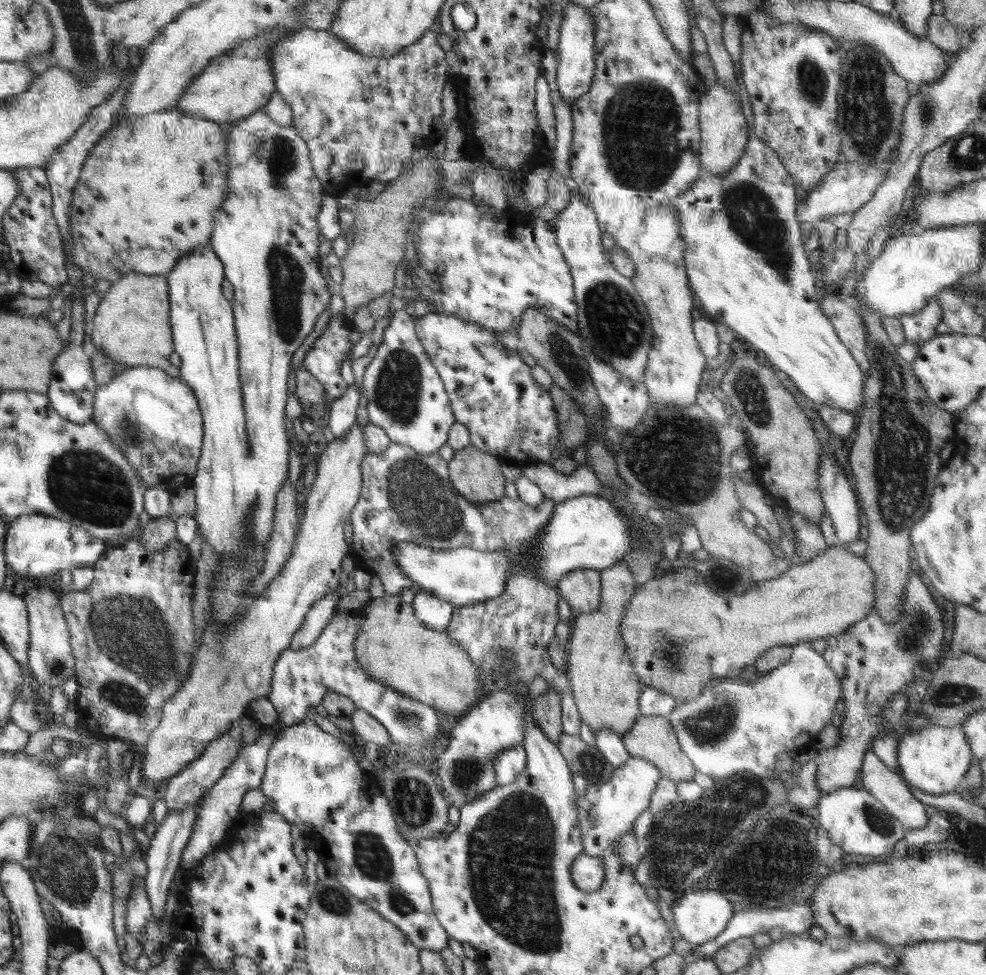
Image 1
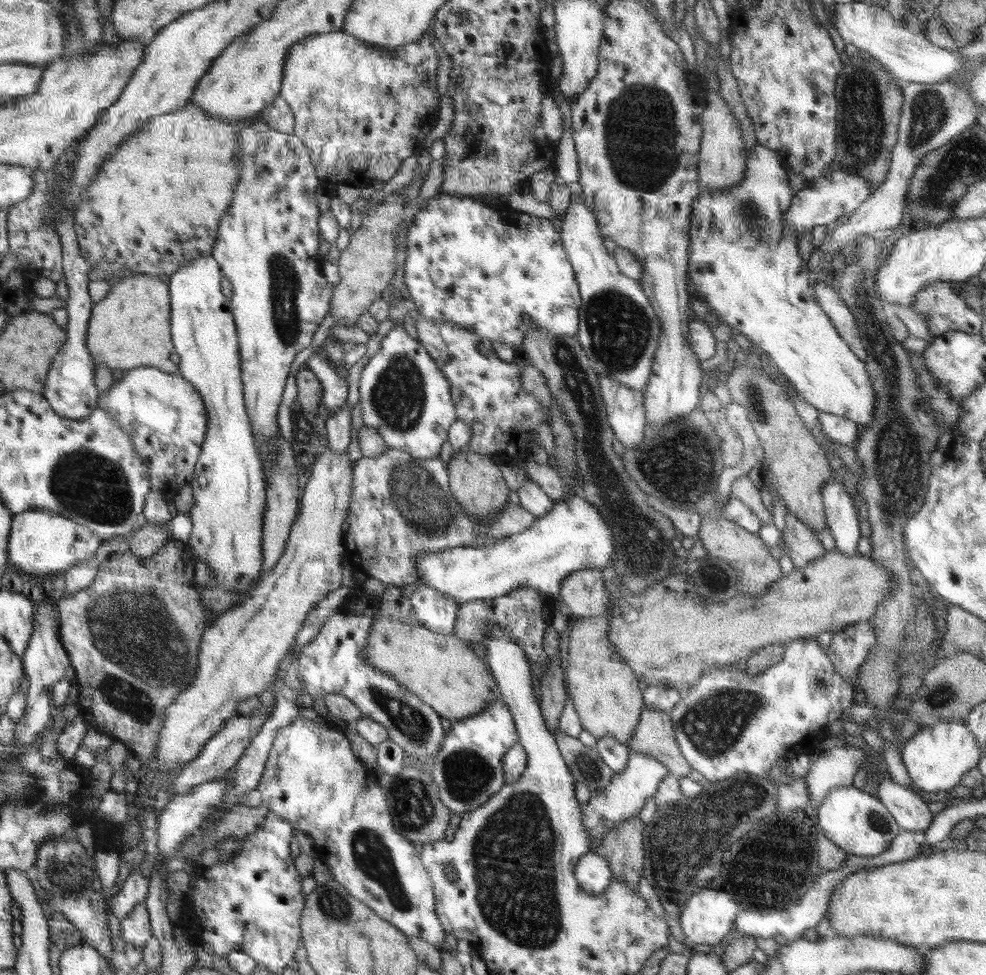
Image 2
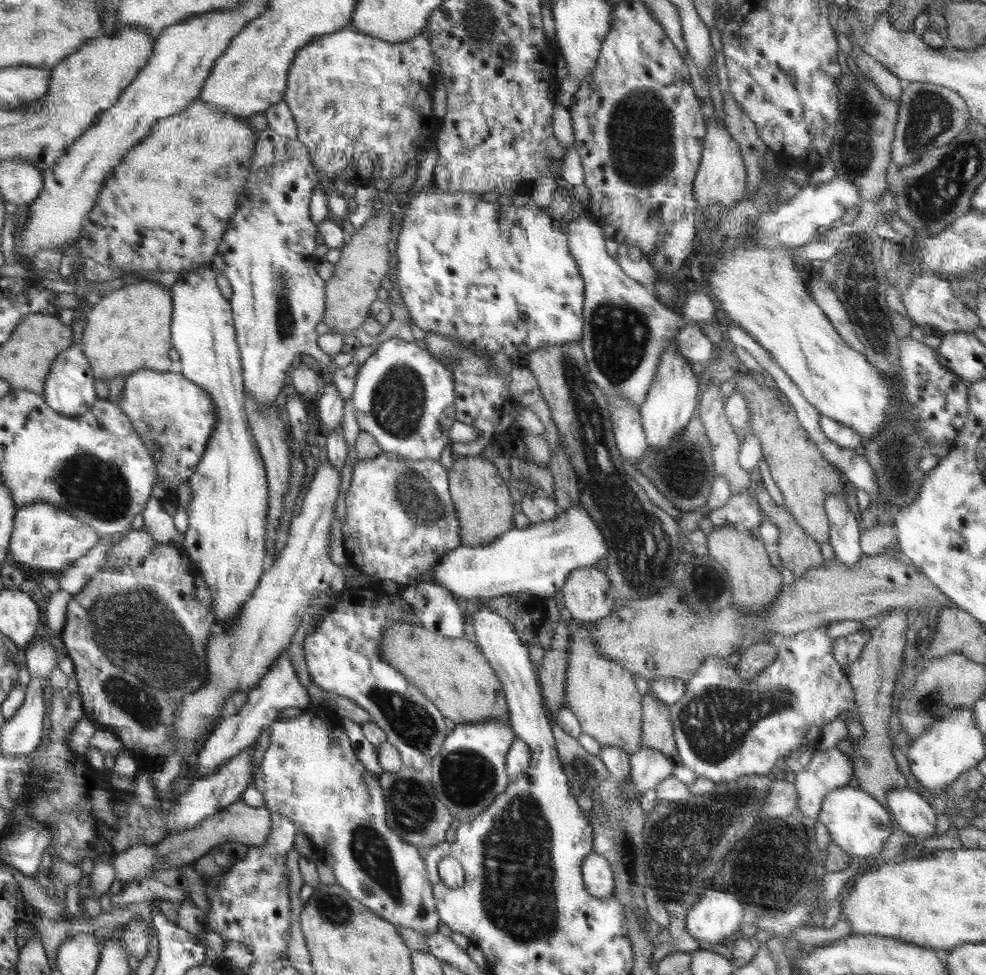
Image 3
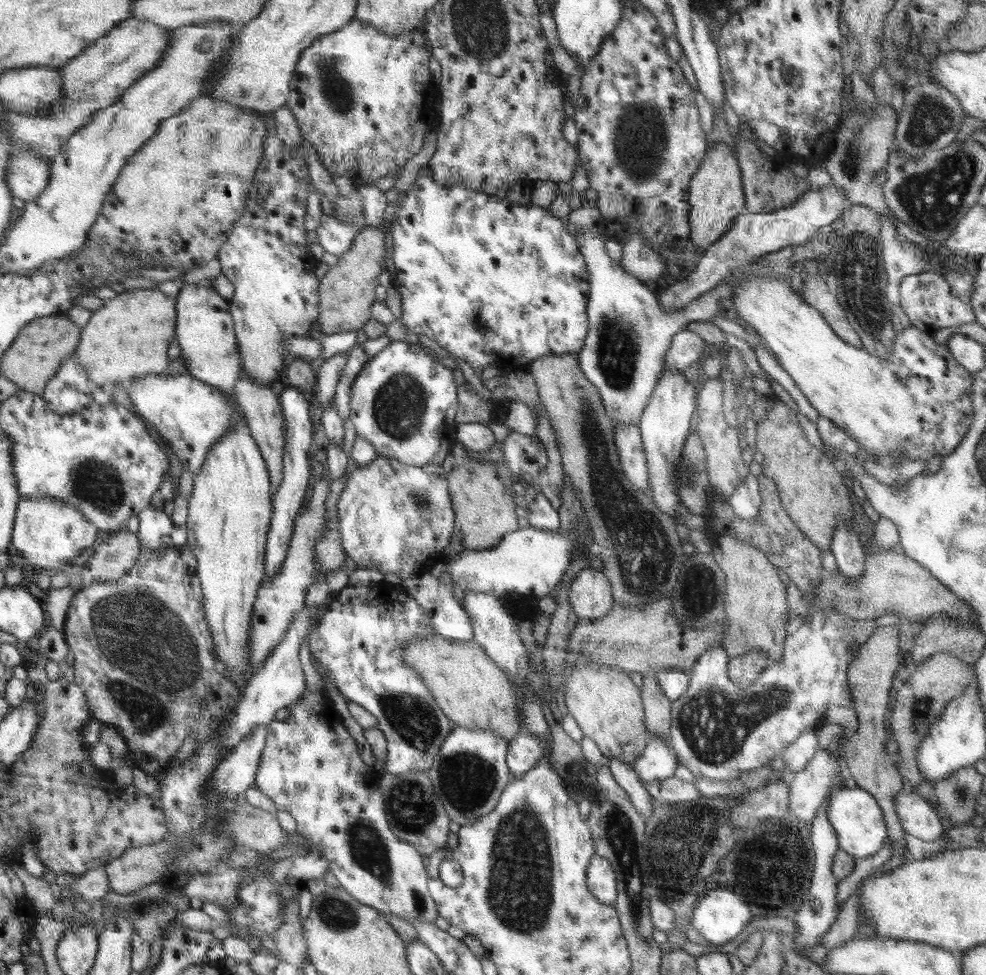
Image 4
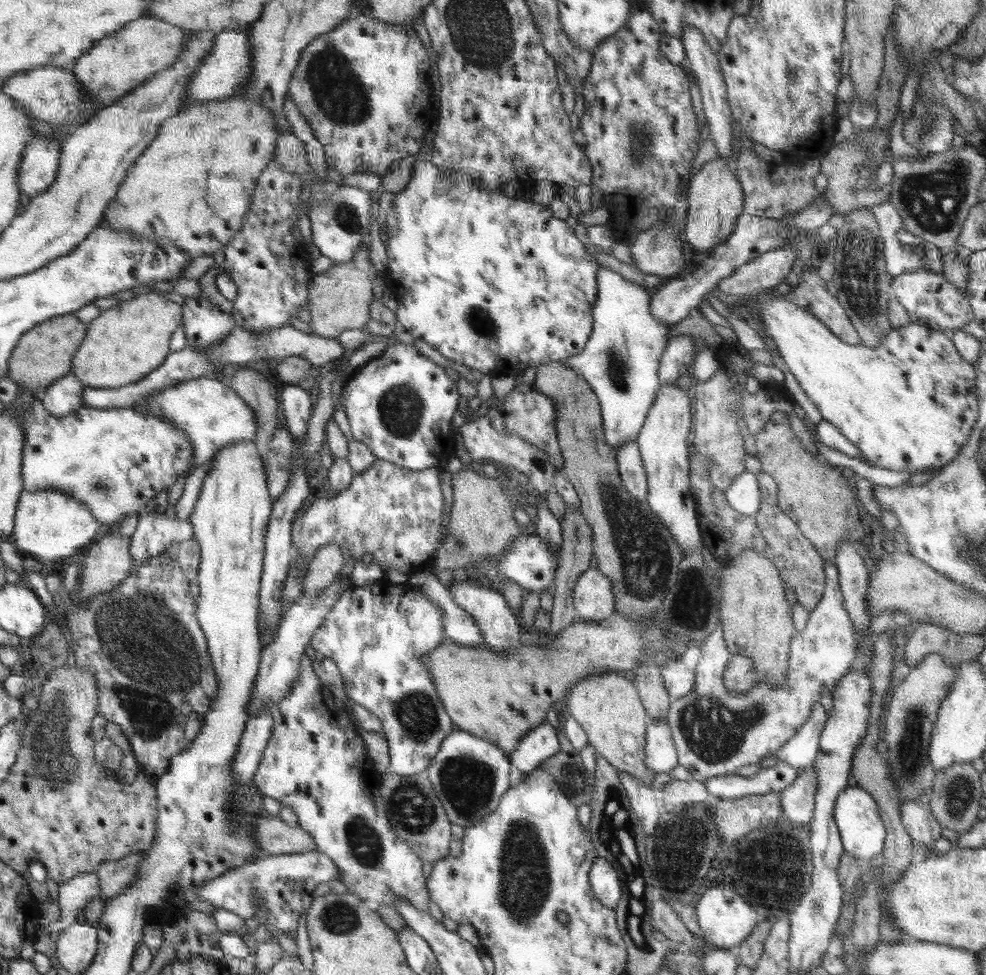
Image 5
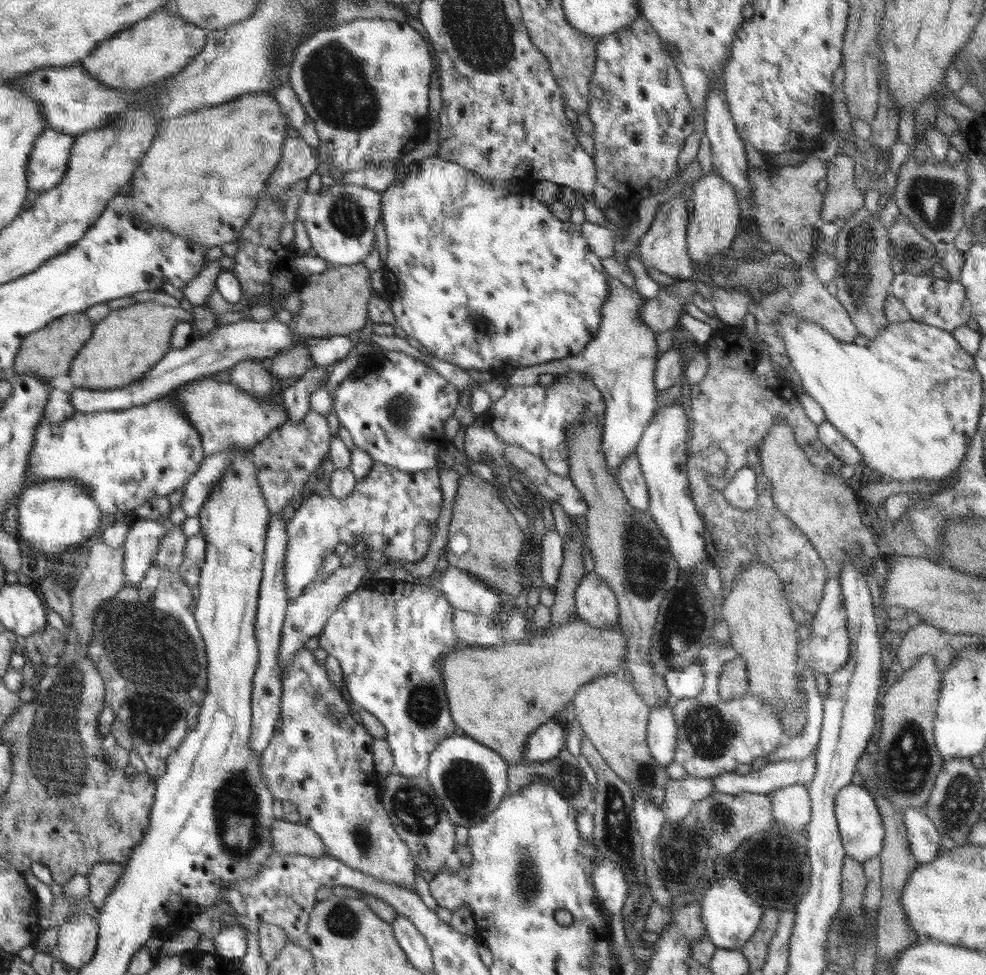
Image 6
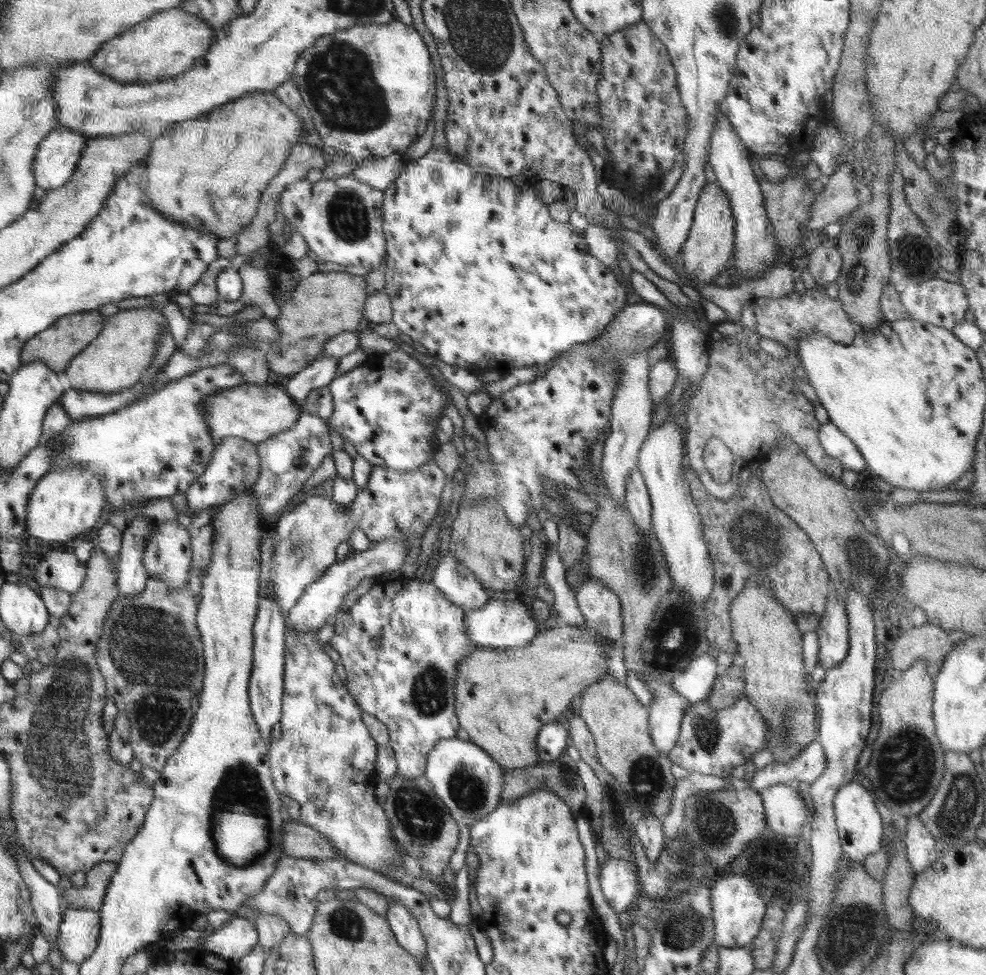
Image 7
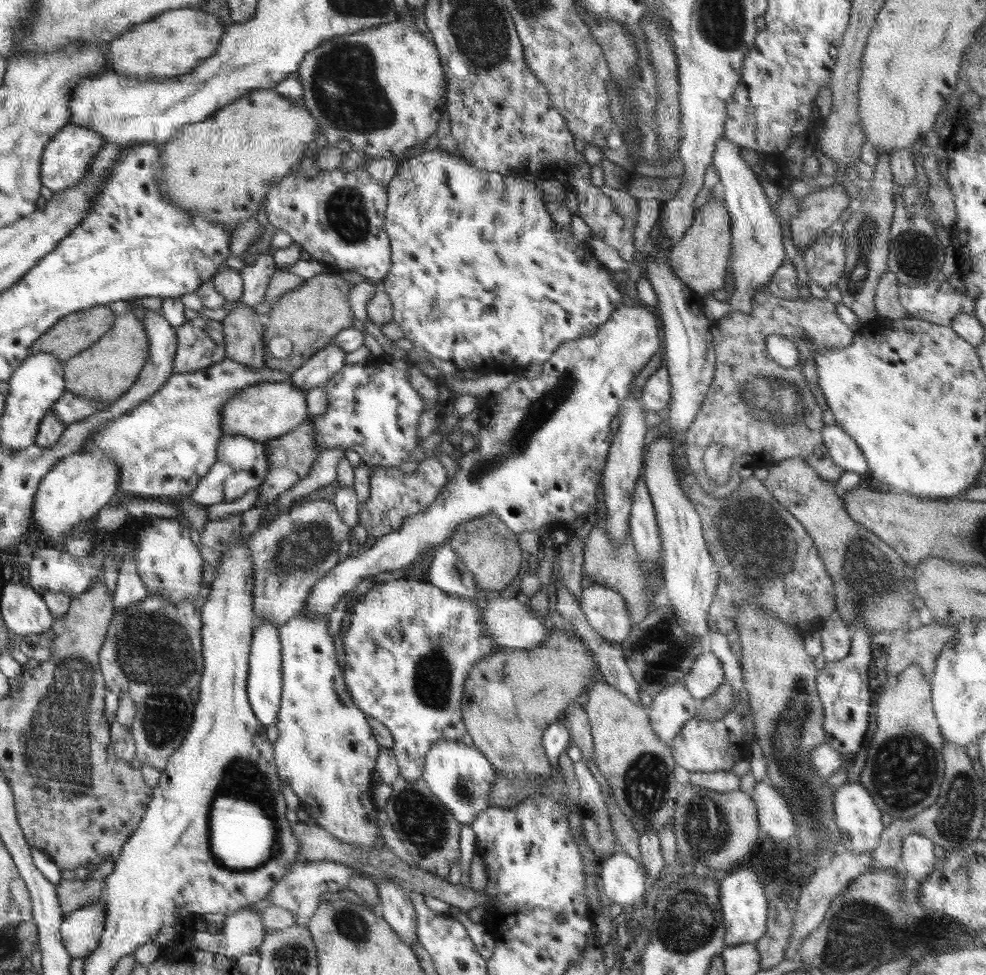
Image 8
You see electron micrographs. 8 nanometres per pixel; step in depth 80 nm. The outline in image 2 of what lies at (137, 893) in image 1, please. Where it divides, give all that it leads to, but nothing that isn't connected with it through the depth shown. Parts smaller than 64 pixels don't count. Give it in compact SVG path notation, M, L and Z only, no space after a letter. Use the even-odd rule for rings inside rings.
M138 902L134 910L120 921L121 938L136 948L144 949L146 943L153 937L151 922L146 904Z

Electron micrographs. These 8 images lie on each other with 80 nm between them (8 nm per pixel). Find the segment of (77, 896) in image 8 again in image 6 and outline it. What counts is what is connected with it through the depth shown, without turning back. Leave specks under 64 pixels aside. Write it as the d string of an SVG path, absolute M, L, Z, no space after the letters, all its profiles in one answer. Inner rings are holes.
M125 861L120 863L101 862L92 868L91 872L86 875L90 891L88 891L88 900L100 910L106 901L106 897L112 893L112 888L120 881L122 872L126 867Z

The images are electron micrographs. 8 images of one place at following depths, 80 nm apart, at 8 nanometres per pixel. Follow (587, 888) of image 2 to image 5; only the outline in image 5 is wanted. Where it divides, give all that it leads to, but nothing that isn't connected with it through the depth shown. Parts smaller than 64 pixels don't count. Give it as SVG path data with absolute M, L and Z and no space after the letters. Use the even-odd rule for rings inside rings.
M597 858L589 872L589 882L596 899L608 908L616 909L622 898L618 873L606 859Z

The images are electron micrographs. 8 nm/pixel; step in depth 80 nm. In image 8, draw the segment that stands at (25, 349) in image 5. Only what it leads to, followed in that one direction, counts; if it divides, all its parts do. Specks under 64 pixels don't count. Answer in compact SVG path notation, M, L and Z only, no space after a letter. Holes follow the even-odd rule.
M108 305L74 312L60 319L60 324L55 324L56 328L52 328L48 336L41 336L32 343L30 354L47 352L55 354L60 362L66 362L102 339L116 319Z

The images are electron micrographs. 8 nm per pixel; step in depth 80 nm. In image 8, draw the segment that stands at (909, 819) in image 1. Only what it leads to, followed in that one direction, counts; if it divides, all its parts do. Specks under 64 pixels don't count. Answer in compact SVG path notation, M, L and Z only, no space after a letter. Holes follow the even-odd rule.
M912 833L903 838L901 858L898 860L910 880L920 884L934 870L938 859L934 855L934 843L927 836Z

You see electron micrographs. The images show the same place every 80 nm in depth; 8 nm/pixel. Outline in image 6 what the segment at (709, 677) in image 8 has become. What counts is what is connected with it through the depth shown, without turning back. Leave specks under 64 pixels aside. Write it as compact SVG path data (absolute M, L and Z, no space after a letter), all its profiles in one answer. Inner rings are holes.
M697 659L686 667L672 668L666 673L663 681L669 691L669 703L698 696L703 687L703 672L702 663Z

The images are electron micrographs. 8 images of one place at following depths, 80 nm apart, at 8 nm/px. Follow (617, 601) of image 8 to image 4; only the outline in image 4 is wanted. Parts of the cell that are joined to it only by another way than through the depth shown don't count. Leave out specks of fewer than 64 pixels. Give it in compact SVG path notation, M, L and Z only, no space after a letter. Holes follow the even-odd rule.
M590 566L580 569L574 580L568 585L568 600L573 613L580 621L595 621L606 616L613 607L614 597L611 584L604 571L596 571Z

